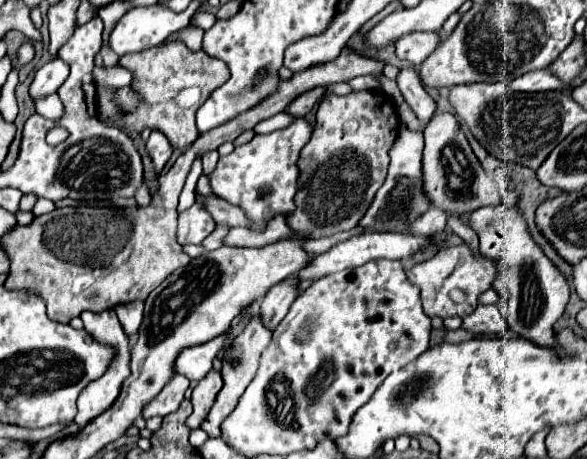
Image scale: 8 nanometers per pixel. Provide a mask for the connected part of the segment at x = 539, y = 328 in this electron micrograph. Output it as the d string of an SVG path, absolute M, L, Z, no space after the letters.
M506 191L502 195L502 205L482 207L470 217L470 227L480 237L482 255L498 261L498 277L494 279L494 289L500 295L498 307L504 309L510 329L534 341L536 345L552 347L556 343L552 325L566 311L570 301L570 287L566 275L534 243L524 223L524 217L516 209L514 191Z

